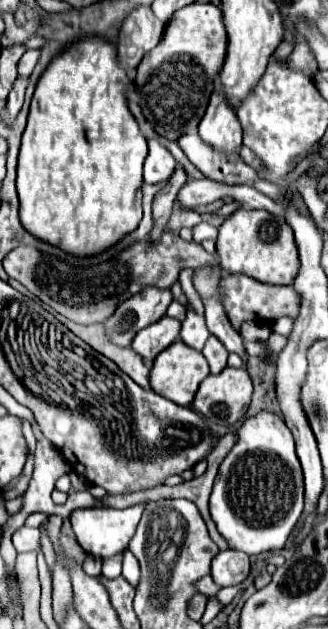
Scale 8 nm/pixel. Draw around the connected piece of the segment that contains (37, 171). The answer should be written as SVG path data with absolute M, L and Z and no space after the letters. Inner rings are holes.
M89 36L83 38L79 44L67 48L63 54L53 58L53 62L47 66L43 72L41 80L37 82L31 110L29 110L29 120L27 128L23 132L23 142L21 142L21 152L19 152L19 166L17 166L17 194L19 194L19 218L21 224L25 224L25 230L39 238L41 242L47 242L51 246L61 248L63 252L71 256L95 256L105 252L107 248L115 246L121 238L127 234L135 232L139 222L141 222L141 184L143 184L143 162L147 158L147 140L139 132L139 126L133 118L133 114L127 108L127 98L125 98L125 88L129 86L127 74L117 66L115 62L115 46L109 44L103 38Z

